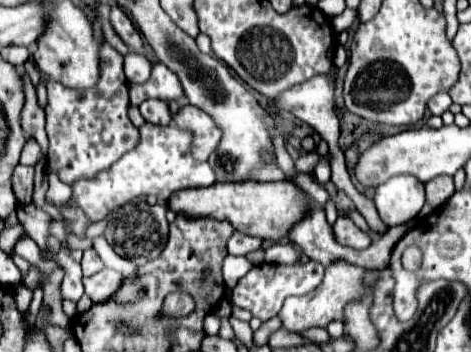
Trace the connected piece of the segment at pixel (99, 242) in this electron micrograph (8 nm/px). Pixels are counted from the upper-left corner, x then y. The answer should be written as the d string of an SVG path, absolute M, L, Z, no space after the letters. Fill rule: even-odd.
M104 236L94 238L94 250L100 254L100 258L106 262L106 266L110 266L110 268L114 268L114 270L120 270L120 272L126 274L126 276L132 276L134 264L130 264L130 262L124 260L124 258L120 258L120 256L112 250L112 246L106 242Z

